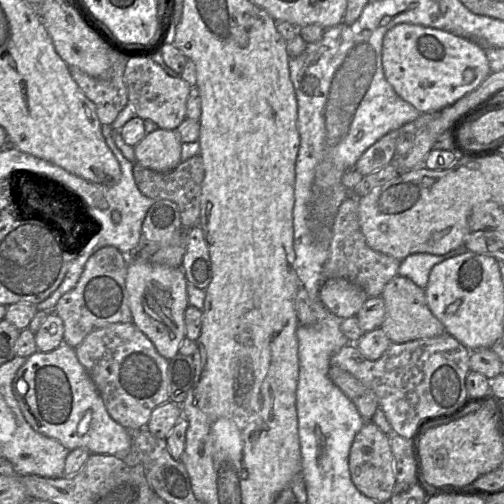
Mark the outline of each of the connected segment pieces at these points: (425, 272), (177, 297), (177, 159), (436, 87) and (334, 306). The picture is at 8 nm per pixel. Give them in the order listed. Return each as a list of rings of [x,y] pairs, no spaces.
[[[463,245],[444,255],[432,255],[428,253],[409,255],[401,261],[398,275],[410,279],[419,288],[424,290],[428,284],[430,272],[435,265],[466,252],[468,252],[468,249]]]
[[[128,258],[125,285],[132,323],[153,343],[158,353],[167,360],[179,353],[185,336],[185,311],[189,306],[187,280],[180,268],[167,267],[144,260]]]
[[[158,128],[134,146],[135,162],[158,173],[167,173],[181,162],[182,141],[176,130]]]
[[[401,23],[386,32],[382,67],[396,94],[421,114],[453,105],[491,73],[485,50],[469,39],[439,29]]]
[[[344,278],[326,280],[320,290],[321,302],[341,319],[356,316],[368,298],[361,287]]]

